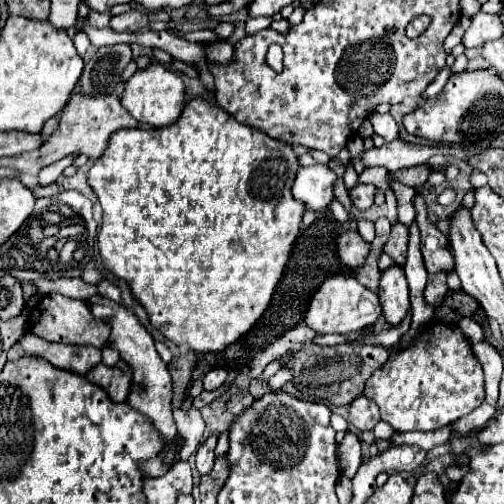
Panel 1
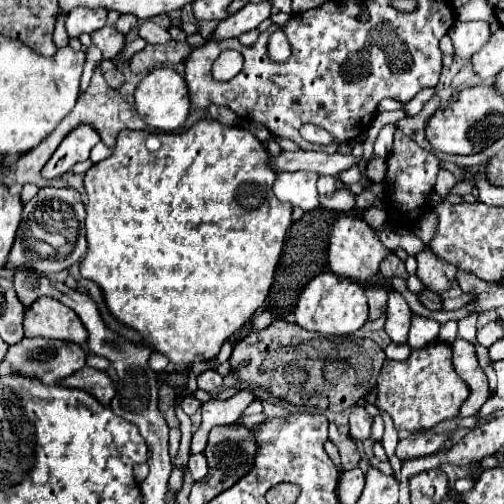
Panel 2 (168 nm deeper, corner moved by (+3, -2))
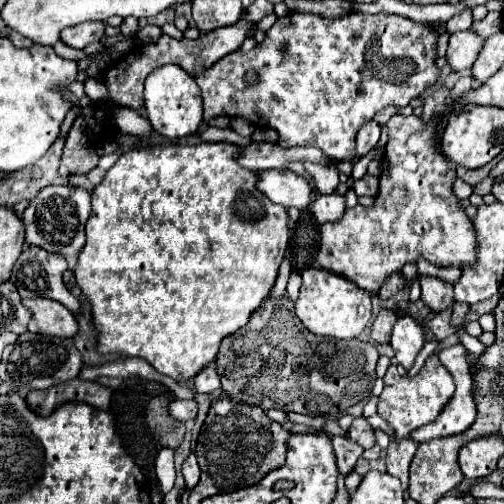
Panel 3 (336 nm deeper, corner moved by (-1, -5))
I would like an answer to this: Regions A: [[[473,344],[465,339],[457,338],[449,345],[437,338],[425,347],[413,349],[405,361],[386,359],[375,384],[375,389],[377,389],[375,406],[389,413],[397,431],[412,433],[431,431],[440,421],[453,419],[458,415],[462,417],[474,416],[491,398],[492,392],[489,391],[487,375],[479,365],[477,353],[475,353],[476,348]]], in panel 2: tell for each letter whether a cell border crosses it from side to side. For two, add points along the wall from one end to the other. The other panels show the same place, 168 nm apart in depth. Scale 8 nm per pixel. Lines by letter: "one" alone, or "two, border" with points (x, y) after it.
A: two, border (451, 345), (452, 365), (469, 389), (468, 396), (459, 409), (459, 414)

